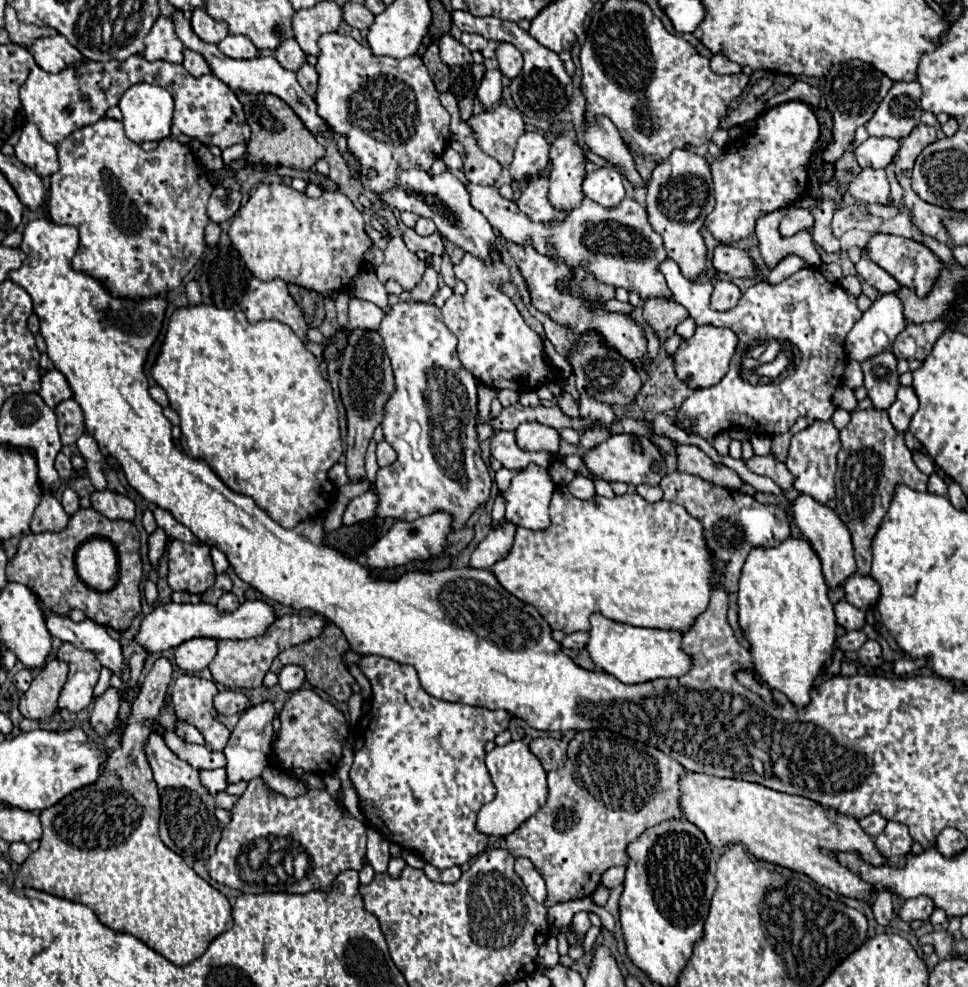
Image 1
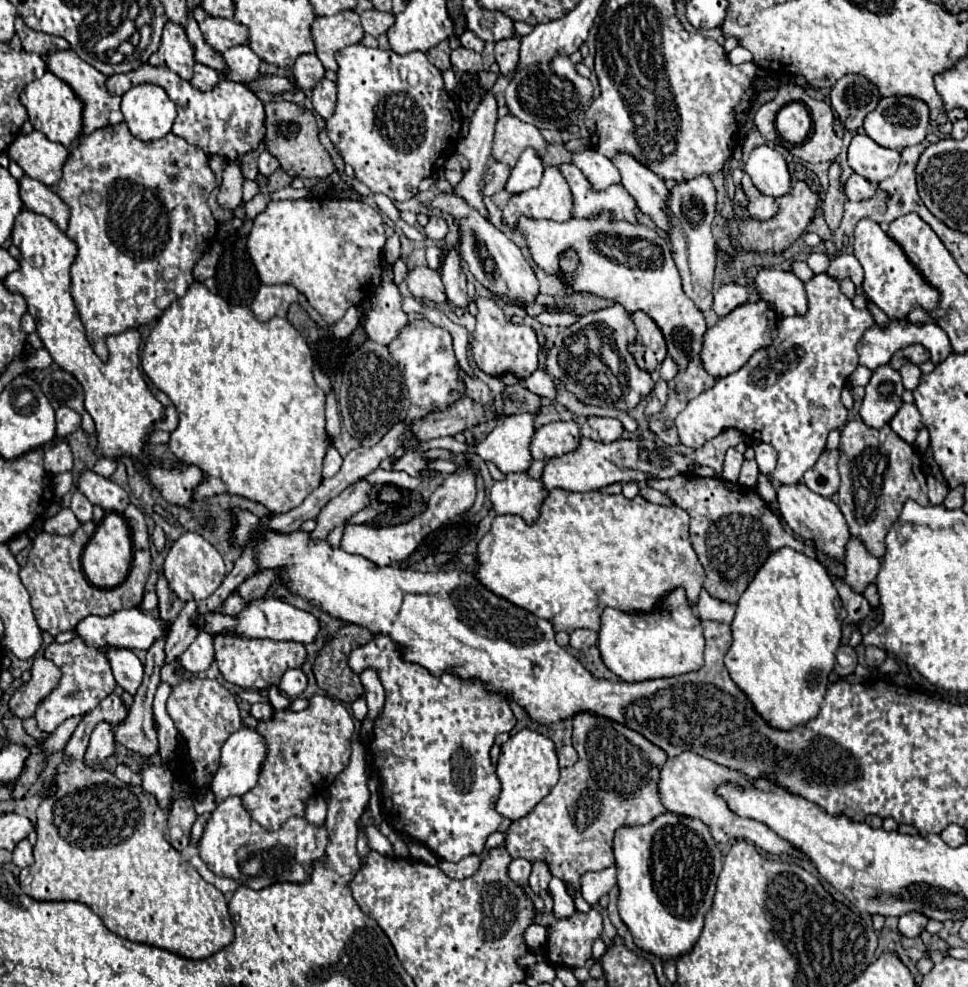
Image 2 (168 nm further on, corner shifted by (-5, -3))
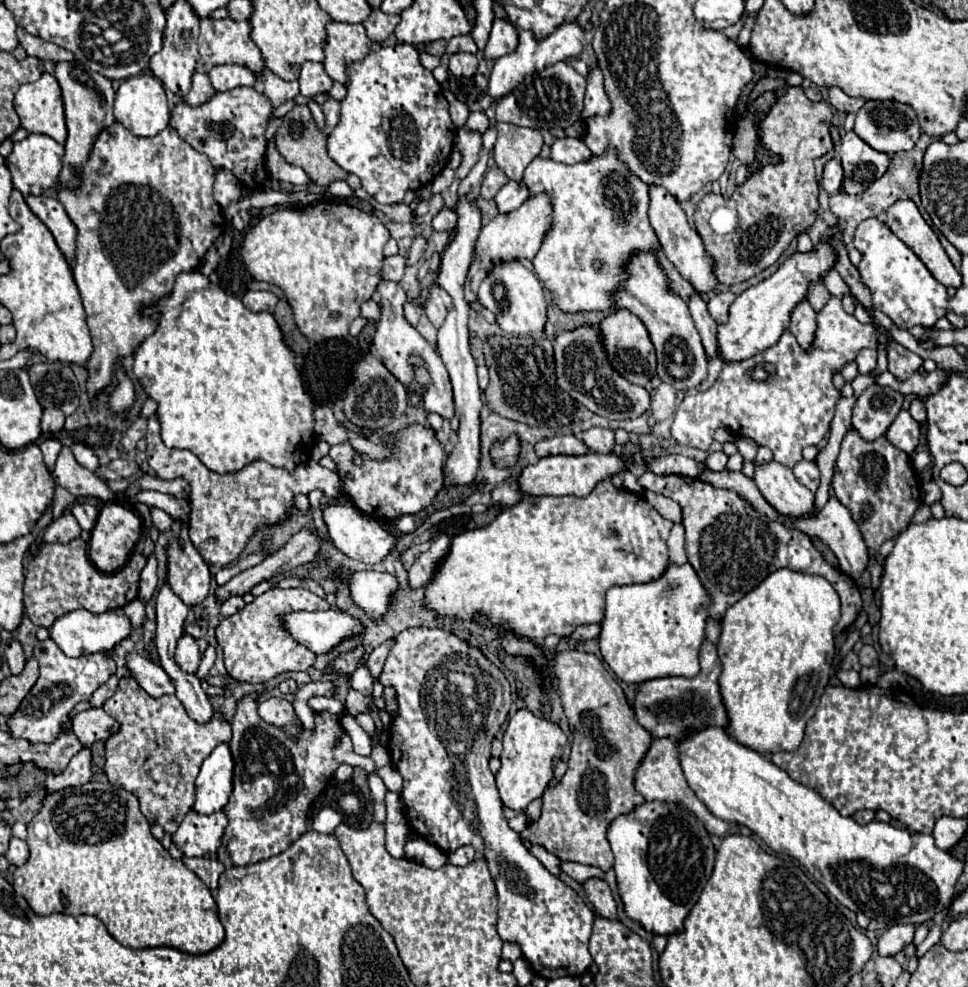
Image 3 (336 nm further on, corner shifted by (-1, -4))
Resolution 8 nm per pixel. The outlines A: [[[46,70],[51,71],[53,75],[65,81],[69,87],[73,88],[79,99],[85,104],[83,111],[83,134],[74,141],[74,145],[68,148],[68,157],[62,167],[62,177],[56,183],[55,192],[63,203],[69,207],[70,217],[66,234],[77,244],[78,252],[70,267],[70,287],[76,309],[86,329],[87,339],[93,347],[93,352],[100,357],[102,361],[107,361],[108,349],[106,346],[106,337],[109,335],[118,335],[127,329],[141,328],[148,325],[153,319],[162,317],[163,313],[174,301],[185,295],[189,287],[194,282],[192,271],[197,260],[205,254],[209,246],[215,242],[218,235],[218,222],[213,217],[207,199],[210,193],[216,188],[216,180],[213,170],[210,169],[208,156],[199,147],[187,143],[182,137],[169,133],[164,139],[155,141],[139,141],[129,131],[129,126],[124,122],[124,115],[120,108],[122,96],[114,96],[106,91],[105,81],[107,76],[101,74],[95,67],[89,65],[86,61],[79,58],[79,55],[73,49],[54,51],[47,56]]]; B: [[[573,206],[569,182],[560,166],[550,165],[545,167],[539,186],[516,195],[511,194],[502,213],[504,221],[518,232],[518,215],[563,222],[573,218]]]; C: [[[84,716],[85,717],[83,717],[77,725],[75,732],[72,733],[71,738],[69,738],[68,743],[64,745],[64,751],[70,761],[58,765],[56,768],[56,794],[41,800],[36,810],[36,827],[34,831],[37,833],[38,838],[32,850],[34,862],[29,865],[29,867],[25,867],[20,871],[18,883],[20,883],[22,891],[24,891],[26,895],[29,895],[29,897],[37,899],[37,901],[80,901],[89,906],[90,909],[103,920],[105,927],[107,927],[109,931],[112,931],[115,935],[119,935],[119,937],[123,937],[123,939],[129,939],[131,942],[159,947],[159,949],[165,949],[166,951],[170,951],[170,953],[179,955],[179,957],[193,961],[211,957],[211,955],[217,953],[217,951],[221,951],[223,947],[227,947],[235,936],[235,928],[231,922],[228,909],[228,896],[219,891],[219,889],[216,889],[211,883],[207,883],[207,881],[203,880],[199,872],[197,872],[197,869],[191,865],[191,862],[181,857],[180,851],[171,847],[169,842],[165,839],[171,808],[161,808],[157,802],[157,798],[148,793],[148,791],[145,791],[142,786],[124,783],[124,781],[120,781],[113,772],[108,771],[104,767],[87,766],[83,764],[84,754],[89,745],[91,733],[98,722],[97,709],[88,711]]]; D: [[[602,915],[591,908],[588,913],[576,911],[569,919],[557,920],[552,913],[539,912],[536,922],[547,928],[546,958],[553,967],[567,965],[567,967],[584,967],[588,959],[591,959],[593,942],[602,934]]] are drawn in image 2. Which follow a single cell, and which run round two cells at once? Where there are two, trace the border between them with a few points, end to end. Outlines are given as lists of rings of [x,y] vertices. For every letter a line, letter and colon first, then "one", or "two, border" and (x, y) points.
A: two, border (123, 122), (103, 126), (88, 134), (82, 134)
B: one
C: one
D: one

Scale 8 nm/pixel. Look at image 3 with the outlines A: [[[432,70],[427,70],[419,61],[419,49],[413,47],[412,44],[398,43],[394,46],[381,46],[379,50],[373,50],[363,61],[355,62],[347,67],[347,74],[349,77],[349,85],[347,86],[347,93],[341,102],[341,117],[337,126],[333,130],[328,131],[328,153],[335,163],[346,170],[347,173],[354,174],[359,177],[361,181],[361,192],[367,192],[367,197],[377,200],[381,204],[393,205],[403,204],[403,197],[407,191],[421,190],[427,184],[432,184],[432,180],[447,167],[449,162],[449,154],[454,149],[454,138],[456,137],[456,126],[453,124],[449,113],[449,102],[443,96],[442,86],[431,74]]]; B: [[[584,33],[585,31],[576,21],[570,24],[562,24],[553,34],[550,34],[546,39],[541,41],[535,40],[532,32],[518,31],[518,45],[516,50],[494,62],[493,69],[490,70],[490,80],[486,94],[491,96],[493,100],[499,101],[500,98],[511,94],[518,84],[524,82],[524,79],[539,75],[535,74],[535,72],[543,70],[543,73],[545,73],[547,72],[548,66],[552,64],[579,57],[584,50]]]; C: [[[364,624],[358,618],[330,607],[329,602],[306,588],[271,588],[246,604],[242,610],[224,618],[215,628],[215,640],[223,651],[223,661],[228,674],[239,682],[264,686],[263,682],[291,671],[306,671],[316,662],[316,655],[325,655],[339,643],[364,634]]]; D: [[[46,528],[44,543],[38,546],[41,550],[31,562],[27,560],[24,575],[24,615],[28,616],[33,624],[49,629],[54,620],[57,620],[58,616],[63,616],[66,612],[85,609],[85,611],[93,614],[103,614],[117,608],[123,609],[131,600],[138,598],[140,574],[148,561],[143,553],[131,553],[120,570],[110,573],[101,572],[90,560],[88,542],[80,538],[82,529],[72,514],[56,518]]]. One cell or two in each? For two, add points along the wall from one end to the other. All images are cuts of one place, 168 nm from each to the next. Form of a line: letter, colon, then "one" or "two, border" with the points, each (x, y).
A: one
B: one
C: two, border (329, 608), (291, 611), (282, 619), (283, 626), (291, 635), (316, 654)
D: two, border (79, 537), (65, 542), (54, 541), (44, 543)

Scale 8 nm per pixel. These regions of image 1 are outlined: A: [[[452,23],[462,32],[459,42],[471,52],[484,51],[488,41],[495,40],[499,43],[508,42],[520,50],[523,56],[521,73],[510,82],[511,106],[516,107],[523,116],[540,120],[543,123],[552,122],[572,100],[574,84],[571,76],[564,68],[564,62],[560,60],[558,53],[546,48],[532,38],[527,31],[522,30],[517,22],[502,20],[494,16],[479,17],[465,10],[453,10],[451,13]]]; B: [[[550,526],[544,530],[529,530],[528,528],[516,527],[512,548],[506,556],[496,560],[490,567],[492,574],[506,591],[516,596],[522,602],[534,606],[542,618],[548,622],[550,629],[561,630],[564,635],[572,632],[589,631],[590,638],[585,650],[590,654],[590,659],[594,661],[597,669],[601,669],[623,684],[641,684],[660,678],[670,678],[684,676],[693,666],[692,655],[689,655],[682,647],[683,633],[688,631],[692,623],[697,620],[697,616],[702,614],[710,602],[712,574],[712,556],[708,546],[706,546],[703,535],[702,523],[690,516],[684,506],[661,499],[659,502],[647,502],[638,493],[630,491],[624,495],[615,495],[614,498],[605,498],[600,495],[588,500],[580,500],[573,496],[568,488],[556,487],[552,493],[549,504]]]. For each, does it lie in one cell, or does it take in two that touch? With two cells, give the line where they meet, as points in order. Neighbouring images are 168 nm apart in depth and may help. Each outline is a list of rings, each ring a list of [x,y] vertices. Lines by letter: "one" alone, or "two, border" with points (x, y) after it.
A: two, border (462, 33), (464, 31), (479, 33), (489, 40)
B: two, border (589, 630), (589, 616), (594, 611), (599, 611), (623, 623), (676, 629), (682, 633)

